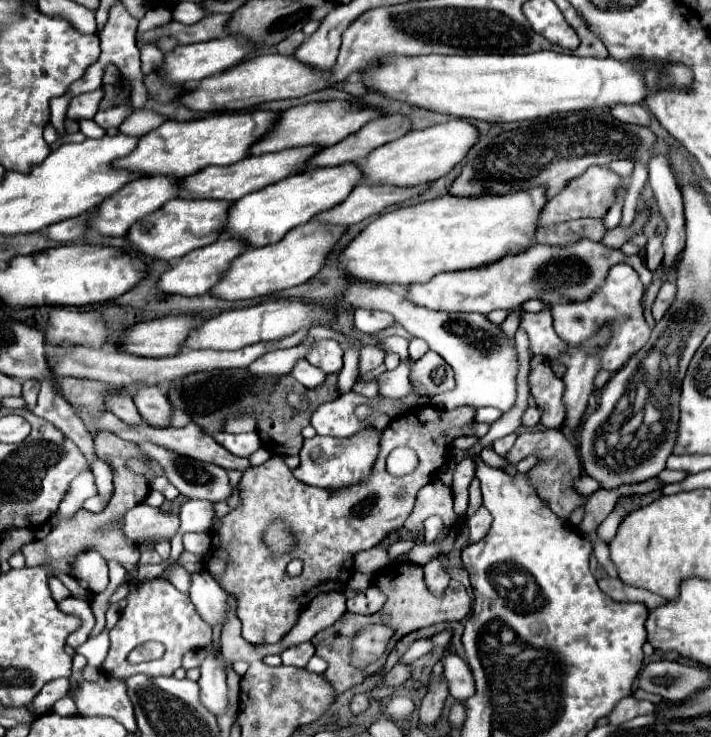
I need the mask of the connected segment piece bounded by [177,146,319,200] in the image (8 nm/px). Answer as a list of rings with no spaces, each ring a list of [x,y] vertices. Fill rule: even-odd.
[[[303,146],[303,148],[289,148],[283,152],[275,152],[275,154],[247,156],[245,160],[239,160],[229,166],[207,166],[201,172],[195,172],[179,180],[177,198],[183,198],[183,200],[239,200],[251,192],[261,190],[267,184],[287,178],[291,172],[299,170],[303,160],[311,158],[315,152],[319,152],[319,148]],[[221,196],[237,196],[237,198],[221,198]]]

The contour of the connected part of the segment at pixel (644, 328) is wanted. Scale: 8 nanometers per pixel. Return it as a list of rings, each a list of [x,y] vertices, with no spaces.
[[[615,264],[609,268],[603,286],[599,286],[585,302],[567,302],[551,306],[555,332],[567,346],[579,346],[591,340],[591,336],[595,336],[599,328],[611,328],[607,344],[595,348],[595,352],[601,360],[601,370],[617,372],[635,352],[639,352],[647,344],[651,336],[651,326],[645,322],[641,310],[643,292],[645,286],[641,284],[637,272],[627,264]]]

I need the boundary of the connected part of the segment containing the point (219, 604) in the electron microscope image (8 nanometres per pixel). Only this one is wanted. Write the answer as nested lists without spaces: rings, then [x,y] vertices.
[[[199,570],[191,576],[191,602],[195,604],[199,616],[209,624],[209,626],[217,626],[217,624],[225,624],[227,622],[227,612],[229,612],[229,594],[215,584],[213,576],[207,574],[207,570]]]

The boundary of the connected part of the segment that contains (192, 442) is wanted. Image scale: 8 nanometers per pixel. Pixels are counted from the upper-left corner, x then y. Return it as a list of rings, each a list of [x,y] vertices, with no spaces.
[[[103,412],[103,416],[99,418],[97,422],[97,430],[111,430],[113,434],[121,436],[123,440],[129,440],[129,442],[141,442],[141,440],[149,440],[153,444],[159,444],[159,446],[165,446],[181,456],[187,456],[187,458],[195,458],[195,460],[201,460],[201,462],[211,462],[211,464],[217,464],[225,470],[239,470],[239,472],[245,472],[247,468],[251,468],[249,460],[247,458],[239,458],[239,456],[233,456],[229,450],[225,450],[221,444],[217,444],[207,432],[203,432],[203,428],[199,428],[199,424],[191,422],[183,428],[153,428],[153,426],[129,426],[125,422],[121,422],[115,414],[111,412]]]

